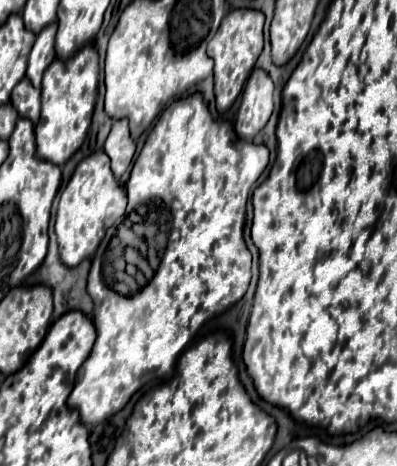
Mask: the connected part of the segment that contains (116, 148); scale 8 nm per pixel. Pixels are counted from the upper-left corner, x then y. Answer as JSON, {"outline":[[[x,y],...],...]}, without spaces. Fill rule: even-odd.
{"outline":[[[126,118],[114,120],[112,130],[110,130],[108,138],[106,138],[104,150],[106,150],[106,154],[112,160],[112,172],[114,172],[114,176],[120,178],[126,172],[126,168],[130,166],[130,162],[134,158],[134,152],[136,152],[136,142],[132,140],[132,136],[128,132]]]}

